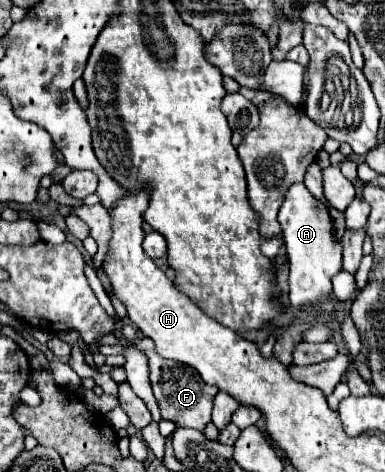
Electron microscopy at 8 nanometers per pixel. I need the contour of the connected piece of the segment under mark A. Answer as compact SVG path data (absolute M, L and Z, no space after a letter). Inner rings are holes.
M303 182L293 184L279 210L279 224L289 254L289 304L299 310L305 304L325 302L331 288L331 278L341 270L341 244L333 240L333 222L327 206L311 196Z

